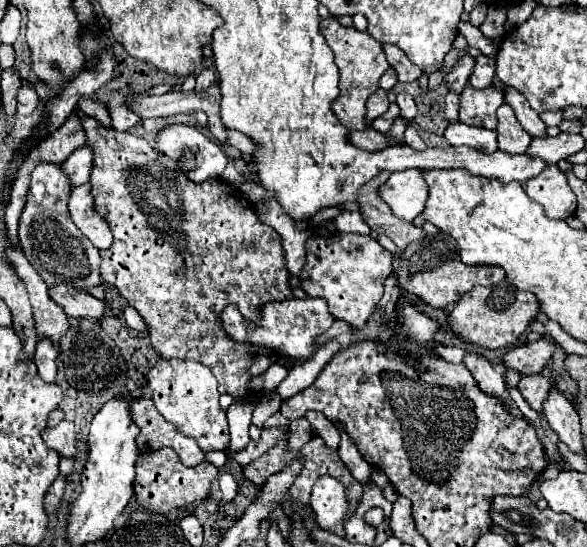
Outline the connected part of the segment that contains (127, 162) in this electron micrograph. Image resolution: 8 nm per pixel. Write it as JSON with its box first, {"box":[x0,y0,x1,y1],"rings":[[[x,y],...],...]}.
{"box":[80,112,294,400],"rings":[[[80,112],[80,116],[82,116],[82,126],[84,126],[84,130],[86,130],[86,136],[88,136],[88,146],[92,146],[92,150],[94,150],[94,170],[92,170],[92,176],[90,176],[90,184],[92,184],[92,196],[94,196],[94,208],[96,208],[96,212],[100,214],[100,216],[104,216],[106,218],[106,222],[108,222],[108,226],[110,226],[110,230],[112,230],[112,234],[114,234],[114,242],[112,242],[112,246],[108,248],[108,250],[100,250],[100,256],[102,256],[102,280],[106,280],[106,282],[110,282],[110,284],[114,284],[116,288],[118,288],[118,292],[120,292],[120,296],[124,296],[126,300],[128,300],[128,304],[130,306],[134,306],[136,310],[138,310],[138,314],[144,318],[144,322],[146,322],[146,326],[148,326],[148,336],[150,336],[150,342],[152,342],[152,348],[162,356],[162,358],[166,358],[166,360],[170,360],[170,358],[180,358],[180,360],[196,360],[196,362],[202,362],[202,364],[206,364],[210,370],[212,370],[212,374],[216,376],[216,380],[218,380],[218,392],[220,394],[230,394],[232,398],[236,398],[236,400],[240,400],[240,398],[246,398],[246,396],[252,396],[252,394],[256,394],[252,388],[250,388],[250,382],[252,382],[252,378],[256,378],[256,376],[262,376],[272,364],[276,364],[278,362],[278,354],[274,352],[274,350],[268,350],[268,348],[264,348],[264,346],[258,346],[258,344],[250,344],[250,342],[234,342],[232,338],[228,338],[226,336],[226,332],[224,332],[224,328],[222,328],[222,322],[220,322],[220,314],[222,314],[222,310],[228,306],[228,304],[238,304],[240,306],[240,310],[244,312],[244,316],[246,318],[250,318],[250,320],[258,320],[260,318],[260,310],[262,310],[262,306],[264,304],[268,304],[268,302],[280,302],[280,300],[288,300],[288,298],[292,298],[294,294],[292,294],[292,288],[290,288],[290,272],[286,270],[286,258],[284,258],[284,250],[282,250],[282,238],[278,236],[278,232],[272,228],[272,226],[268,226],[268,224],[262,224],[260,220],[258,220],[258,216],[254,214],[254,210],[252,210],[252,206],[250,206],[250,202],[248,202],[248,198],[244,198],[242,196],[242,192],[236,188],[236,186],[232,186],[232,184],[228,184],[228,182],[224,182],[224,180],[218,180],[218,178],[212,178],[212,180],[206,180],[206,182],[202,182],[202,184],[196,184],[196,182],[190,182],[188,178],[186,178],[186,174],[182,174],[182,170],[178,170],[178,166],[176,166],[176,162],[174,160],[170,160],[170,158],[166,158],[162,152],[158,152],[158,150],[154,150],[144,138],[140,138],[140,136],[134,136],[134,134],[130,134],[130,132],[118,132],[118,130],[106,130],[98,120],[90,120],[88,116],[84,116],[82,112]]]}

